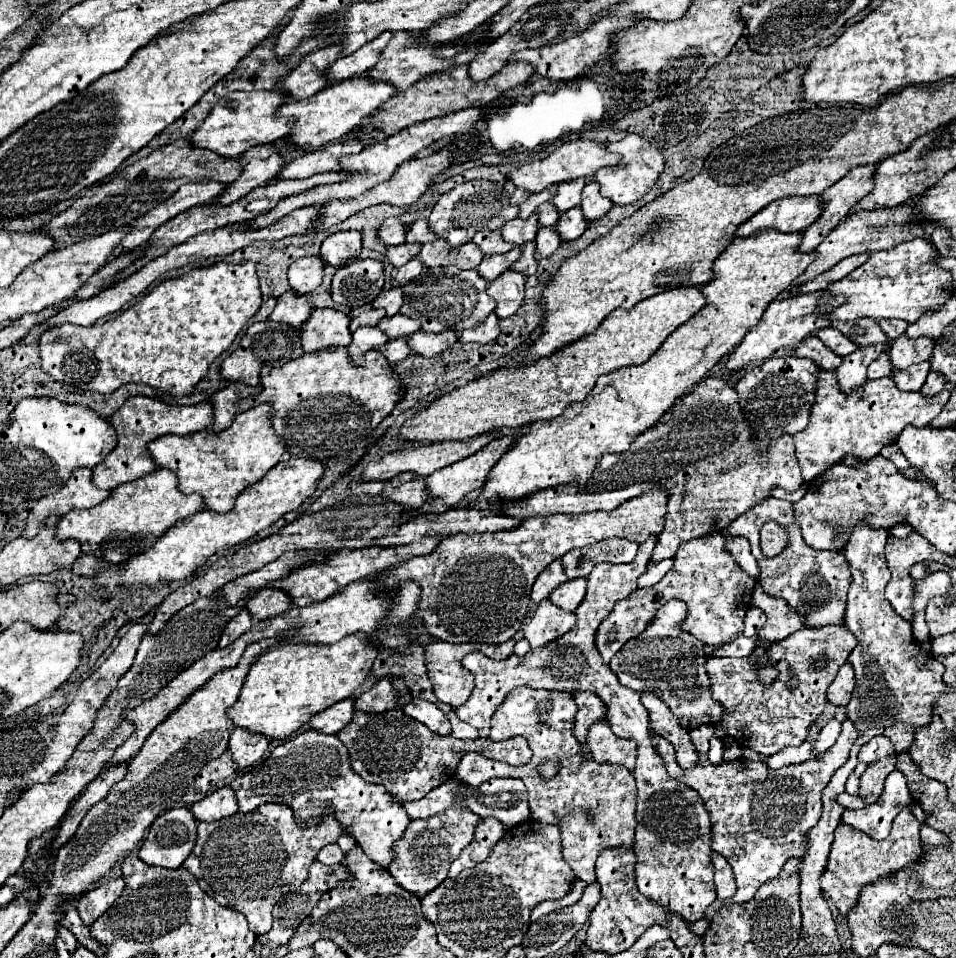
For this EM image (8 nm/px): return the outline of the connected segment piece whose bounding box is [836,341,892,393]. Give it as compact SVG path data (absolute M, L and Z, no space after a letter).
M892 341L882 343L882 345L868 345L868 347L860 347L854 353L850 353L850 357L846 357L842 361L842 365L836 369L838 373L838 381L844 393L852 393L854 387L862 385L868 377L866 377L866 369L868 365L878 359L878 355L886 349L890 349Z

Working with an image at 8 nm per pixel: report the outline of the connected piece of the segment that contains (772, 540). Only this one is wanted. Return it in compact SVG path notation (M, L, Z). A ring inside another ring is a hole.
M773 521L765 523L760 531L764 535L764 555L766 557L776 557L786 549L788 543L788 533L786 529Z

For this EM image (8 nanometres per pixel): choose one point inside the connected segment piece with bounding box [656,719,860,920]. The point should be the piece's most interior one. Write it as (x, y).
(760, 817)

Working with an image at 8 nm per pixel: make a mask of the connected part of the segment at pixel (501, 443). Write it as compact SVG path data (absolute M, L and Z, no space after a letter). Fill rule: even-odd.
M504 435L504 437L500 437L500 439L490 441L490 443L488 443L486 447L482 447L476 455L466 457L466 459L454 463L454 465L448 465L448 467L444 467L444 469L434 471L434 473L428 475L428 477L424 477L424 481L426 481L426 485L428 485L428 493L430 493L432 499L426 501L420 509L412 511L410 515L416 515L416 513L444 513L446 509L452 509L466 493L470 493L470 491L474 491L474 489L478 489L478 487L482 487L482 485L486 483L486 477L488 477L490 469L494 467L494 463L496 463L514 443L516 443L514 437Z

